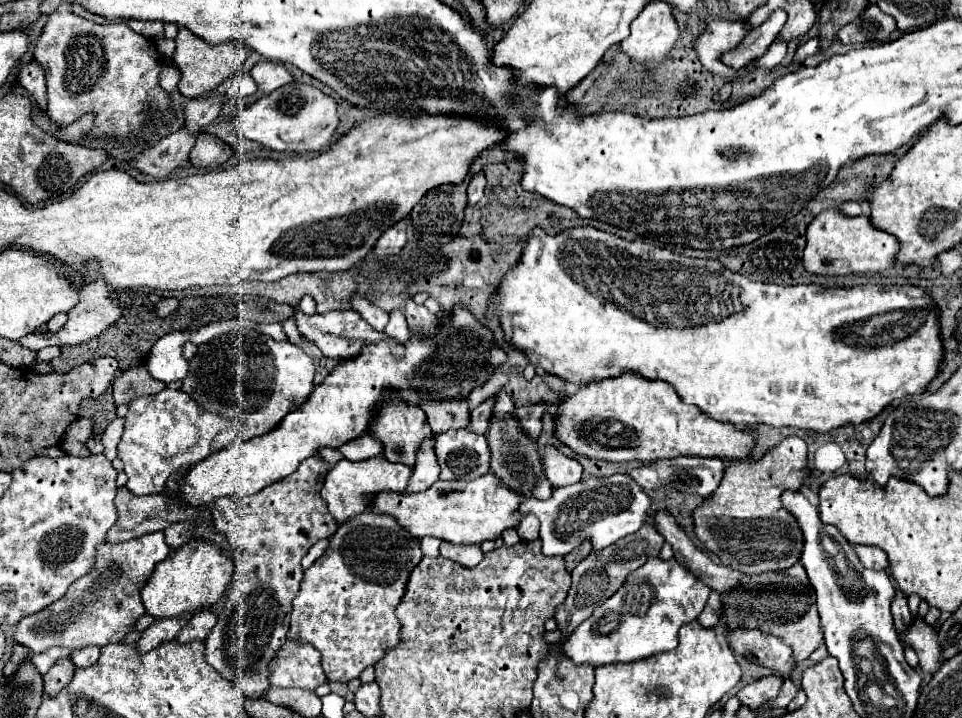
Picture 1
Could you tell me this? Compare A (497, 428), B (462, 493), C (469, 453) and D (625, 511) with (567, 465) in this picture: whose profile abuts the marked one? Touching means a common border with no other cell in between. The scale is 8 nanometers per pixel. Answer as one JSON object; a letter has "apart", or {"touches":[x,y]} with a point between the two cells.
{"A":{"touches":[542,463]},"B":"apart","C":"apart","D":{"touches":[570,484]}}

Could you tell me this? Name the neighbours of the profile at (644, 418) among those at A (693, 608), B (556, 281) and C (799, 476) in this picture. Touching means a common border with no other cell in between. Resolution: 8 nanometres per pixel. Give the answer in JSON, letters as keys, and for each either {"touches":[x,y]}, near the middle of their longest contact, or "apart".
{"A":"apart","B":{"touches":[676,393]},"C":{"touches":[738,459]}}

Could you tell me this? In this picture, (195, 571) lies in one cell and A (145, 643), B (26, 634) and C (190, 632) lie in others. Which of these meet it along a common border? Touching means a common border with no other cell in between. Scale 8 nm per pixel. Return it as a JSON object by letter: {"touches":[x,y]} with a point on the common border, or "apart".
{"A":{"touches":[175,618]},"B":{"touches":[144,582]},"C":{"touches":[202,610]}}

